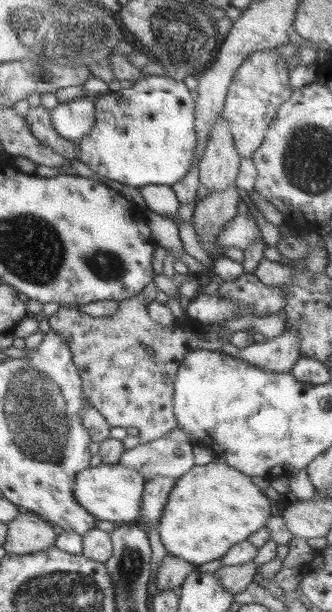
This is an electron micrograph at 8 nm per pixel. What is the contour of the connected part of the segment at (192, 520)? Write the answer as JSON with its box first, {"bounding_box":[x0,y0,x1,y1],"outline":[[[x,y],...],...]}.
{"bounding_box":[158,457,272,567],"outline":[[[216,457],[206,465],[195,465],[175,480],[158,523],[167,553],[199,567],[224,557],[230,547],[262,529],[272,516],[272,501],[254,480]]]}

